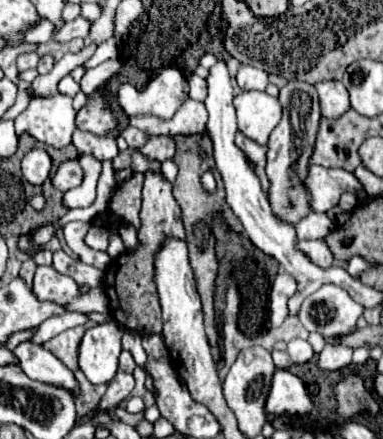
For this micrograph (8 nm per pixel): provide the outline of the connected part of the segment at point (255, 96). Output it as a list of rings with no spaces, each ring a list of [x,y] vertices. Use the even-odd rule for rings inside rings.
[[[243,91],[233,99],[233,105],[237,109],[239,131],[265,145],[269,133],[281,119],[281,105],[277,97],[271,97],[265,91]]]

